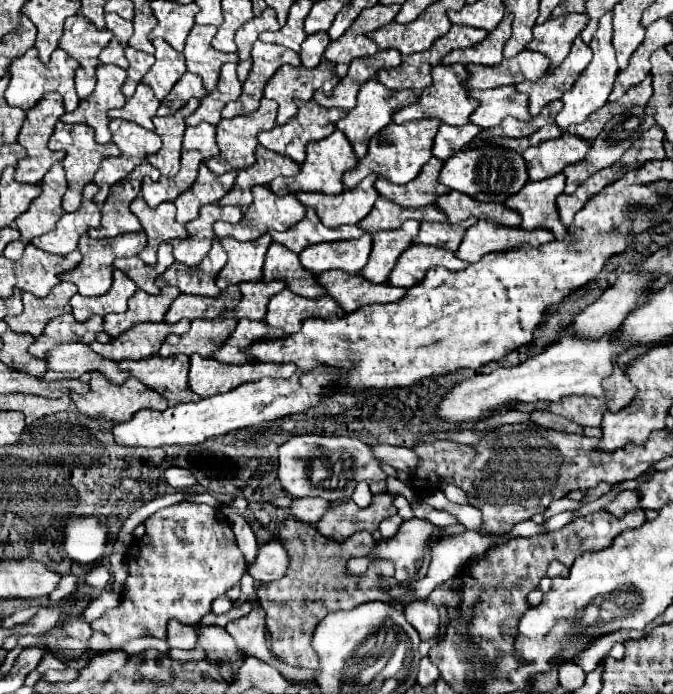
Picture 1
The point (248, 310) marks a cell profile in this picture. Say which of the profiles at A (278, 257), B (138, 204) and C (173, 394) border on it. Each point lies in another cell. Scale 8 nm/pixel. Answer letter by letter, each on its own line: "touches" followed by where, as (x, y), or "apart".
A: touches (276, 280)
B: apart
C: apart

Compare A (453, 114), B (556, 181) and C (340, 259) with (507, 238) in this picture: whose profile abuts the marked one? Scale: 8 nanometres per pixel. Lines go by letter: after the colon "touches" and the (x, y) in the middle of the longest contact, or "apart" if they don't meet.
A: apart
B: touches (539, 228)
C: apart

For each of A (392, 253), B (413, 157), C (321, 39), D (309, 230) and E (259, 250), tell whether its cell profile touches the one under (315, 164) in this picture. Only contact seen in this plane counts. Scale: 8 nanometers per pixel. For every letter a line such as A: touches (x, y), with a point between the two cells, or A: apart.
A: apart
B: touches (346, 171)
C: apart
D: apart
E: apart

